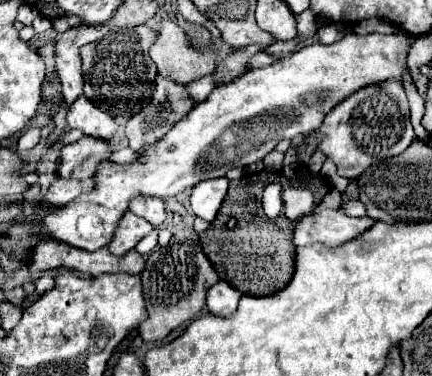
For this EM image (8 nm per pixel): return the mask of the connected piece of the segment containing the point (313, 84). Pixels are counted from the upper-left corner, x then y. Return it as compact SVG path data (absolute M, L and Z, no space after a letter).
M345 34L339 42L333 42L329 46L311 42L303 46L299 52L275 60L271 66L249 70L235 82L223 88L215 88L211 96L205 102L197 104L191 110L191 114L185 116L185 120L177 122L177 126L173 126L173 130L165 138L161 138L155 146L149 146L141 154L139 164L129 164L129 166L121 166L113 162L101 164L95 174L95 182L97 182L95 190L61 206L57 214L45 216L43 226L49 230L51 238L67 242L71 246L89 252L103 248L111 242L115 224L121 218L121 214L127 210L127 204L133 196L137 194L157 196L157 198L175 196L187 188L193 188L201 180L221 178L235 166L245 168L257 160L263 160L263 156L267 156L277 146L279 140L283 138L293 140L297 134L311 134L313 130L317 130L323 118L327 116L327 112L333 110L339 102L343 102L351 94L387 80L397 80L403 84L403 76L411 74L407 66L409 48L411 48L411 40L407 34L389 34L389 36Z

